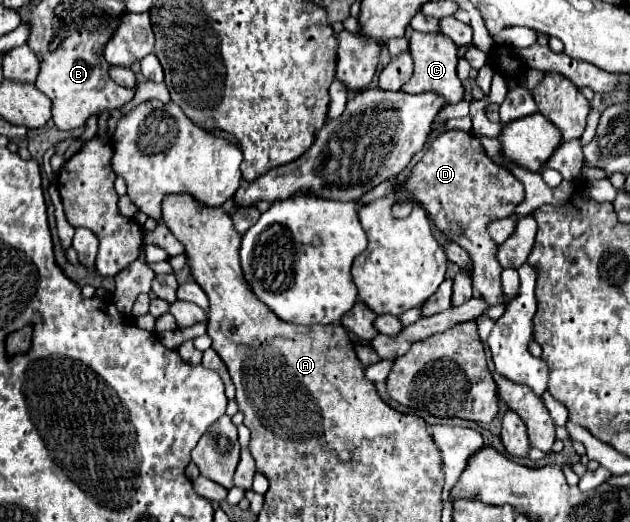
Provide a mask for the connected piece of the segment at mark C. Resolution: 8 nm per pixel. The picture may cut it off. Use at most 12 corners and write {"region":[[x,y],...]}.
{"region":[[413,33],[415,71],[405,93],[465,99],[457,77],[459,47],[443,35]]}

